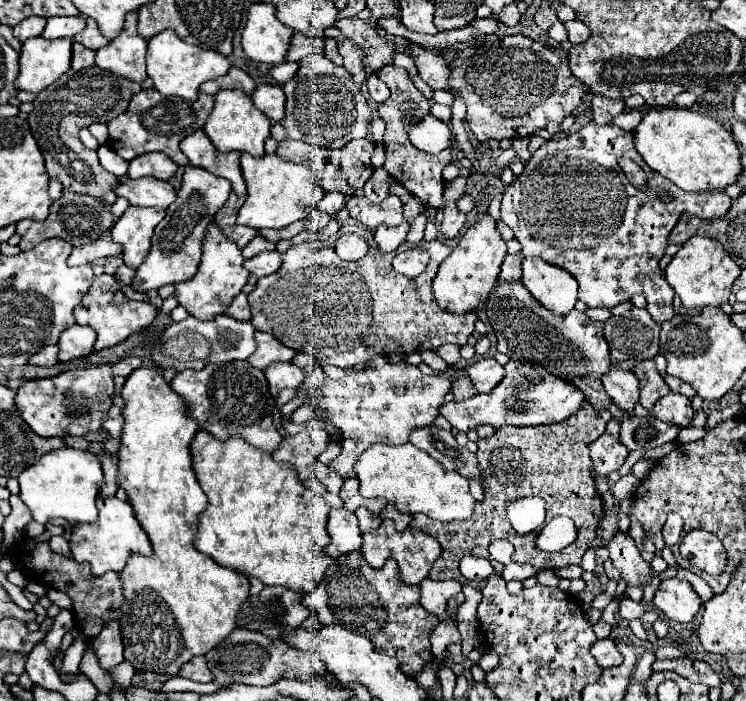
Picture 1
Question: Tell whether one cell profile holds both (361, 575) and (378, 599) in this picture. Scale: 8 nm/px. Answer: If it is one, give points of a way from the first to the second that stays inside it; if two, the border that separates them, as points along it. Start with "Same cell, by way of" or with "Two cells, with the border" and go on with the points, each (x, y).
Same cell, by way of (368, 589)

